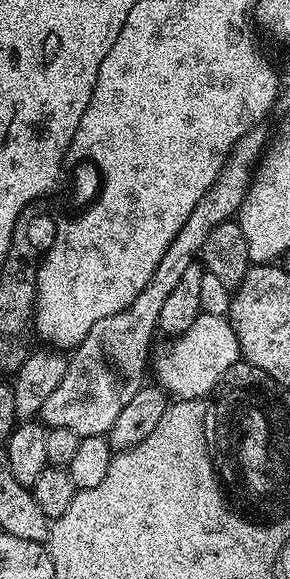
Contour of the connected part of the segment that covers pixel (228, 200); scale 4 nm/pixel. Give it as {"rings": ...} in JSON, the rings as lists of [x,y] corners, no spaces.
{"rings":[[[258,126],[245,132],[243,138],[231,150],[227,162],[221,168],[219,178],[211,186],[211,190],[195,206],[191,218],[183,222],[183,230],[175,234],[171,246],[163,254],[159,266],[155,266],[155,274],[151,274],[151,282],[119,314],[111,314],[107,318],[99,318],[91,330],[87,330],[87,338],[72,349],[69,356],[67,374],[63,374],[63,382],[55,386],[55,391],[47,402],[43,402],[39,413],[40,423],[46,429],[67,426],[67,430],[75,430],[75,434],[83,436],[105,436],[115,426],[115,418],[131,398],[146,383],[145,359],[149,356],[149,343],[153,340],[153,332],[158,331],[159,310],[163,310],[163,301],[171,295],[171,290],[179,283],[179,278],[200,257],[203,242],[207,242],[207,234],[215,226],[234,219],[241,211],[241,203],[245,201],[251,185],[254,183],[252,168],[257,159],[266,151],[264,127]]]}

